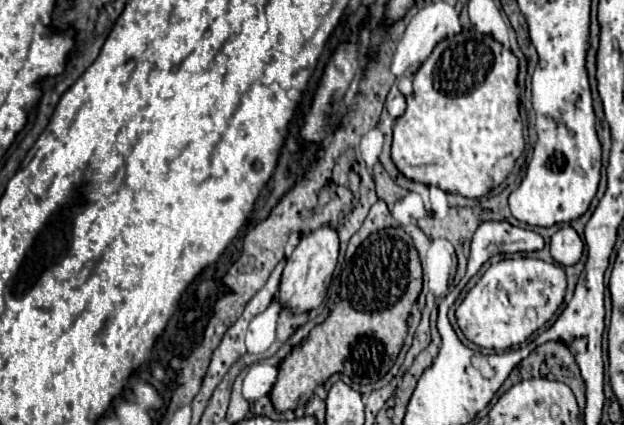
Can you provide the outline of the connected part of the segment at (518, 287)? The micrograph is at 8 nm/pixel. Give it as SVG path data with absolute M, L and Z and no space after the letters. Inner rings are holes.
M532 257L504 259L490 265L482 279L468 291L456 309L456 319L464 335L486 349L510 349L524 343L534 331L546 325L566 297L566 271L558 263Z

